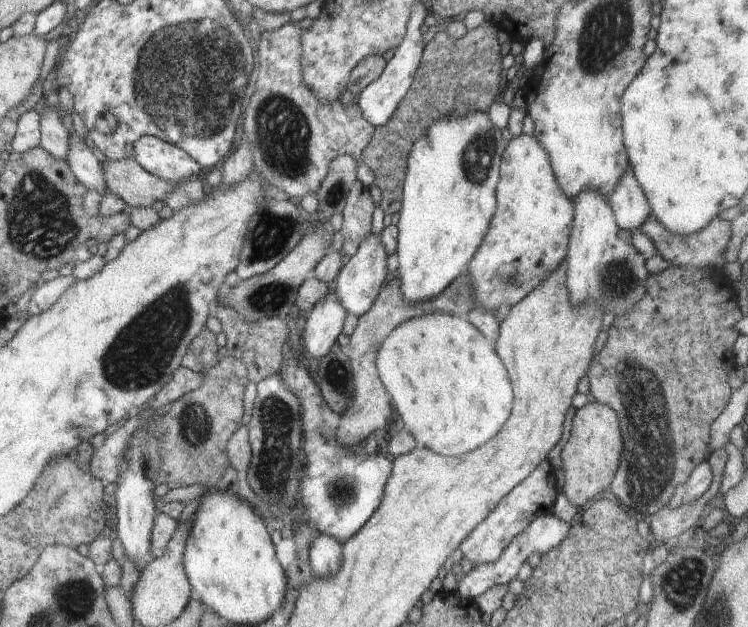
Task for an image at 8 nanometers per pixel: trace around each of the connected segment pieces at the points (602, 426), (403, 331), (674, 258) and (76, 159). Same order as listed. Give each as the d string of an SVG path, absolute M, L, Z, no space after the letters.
M590 399L585 406L576 410L570 438L560 454L564 470L563 493L568 504L582 508L589 499L594 500L594 496L611 486L621 458L622 442L616 412L612 408Z
M429 313L398 326L382 342L375 366L381 384L400 416L406 420L408 432L418 446L430 448L442 456L462 456L486 444L508 420L512 410L512 388L504 364L495 348L470 324L448 313Z
M652 216L642 224L640 230L652 240L657 255L660 255L666 261L670 261L676 267L708 270L712 266L722 268L726 263L724 253L731 239L731 222L722 220L722 218L714 218L714 221L711 221L703 230L686 237L671 234Z
M77 132L71 137L70 143L66 162L74 177L84 189L106 194L107 182L103 174L102 163L97 160Z

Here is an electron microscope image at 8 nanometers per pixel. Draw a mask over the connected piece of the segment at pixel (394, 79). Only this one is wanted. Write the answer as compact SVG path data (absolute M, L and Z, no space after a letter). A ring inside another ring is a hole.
M426 3L414 4L411 9L407 30L398 49L394 51L394 56L385 65L384 71L374 82L369 83L360 93L356 103L359 105L363 118L374 128L381 128L390 121L394 115L394 110L403 102L406 94L409 94L412 82L415 78L418 66L421 64L423 56L424 40L420 28L424 23L424 18L429 12Z

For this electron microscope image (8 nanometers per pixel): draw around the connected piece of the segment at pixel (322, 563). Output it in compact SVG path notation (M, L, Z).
M322 533L313 540L309 549L309 560L320 576L332 576L342 562L340 544L334 538Z

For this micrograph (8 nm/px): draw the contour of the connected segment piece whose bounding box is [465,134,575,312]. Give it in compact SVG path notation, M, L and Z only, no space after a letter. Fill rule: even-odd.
M522 134L508 142L499 165L499 178L495 192L496 211L481 246L476 250L465 272L471 283L474 302L477 302L473 307L480 306L490 312L497 309L506 311L515 306L558 269L567 256L575 208L574 200L568 199L560 191L550 160L532 135Z

